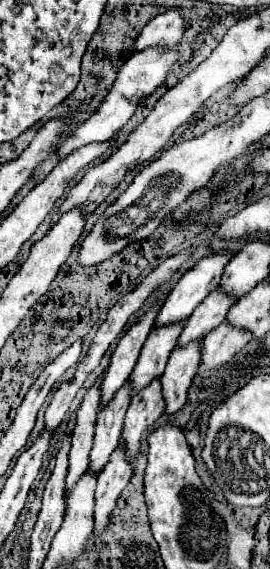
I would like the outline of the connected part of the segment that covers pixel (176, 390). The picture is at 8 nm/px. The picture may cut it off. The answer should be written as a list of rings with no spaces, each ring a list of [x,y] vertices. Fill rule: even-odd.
[[[201,339],[187,343],[185,347],[175,347],[165,373],[161,375],[163,397],[167,403],[167,415],[179,411],[187,399],[187,389],[195,377],[201,363]]]

